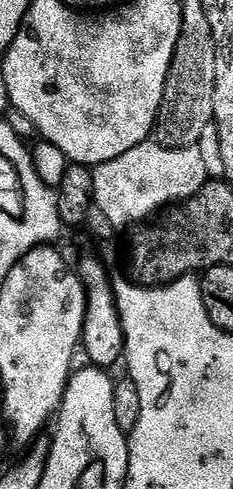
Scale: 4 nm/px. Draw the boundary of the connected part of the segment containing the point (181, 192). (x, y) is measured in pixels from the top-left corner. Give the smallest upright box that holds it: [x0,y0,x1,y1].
[101,141,209,229]

